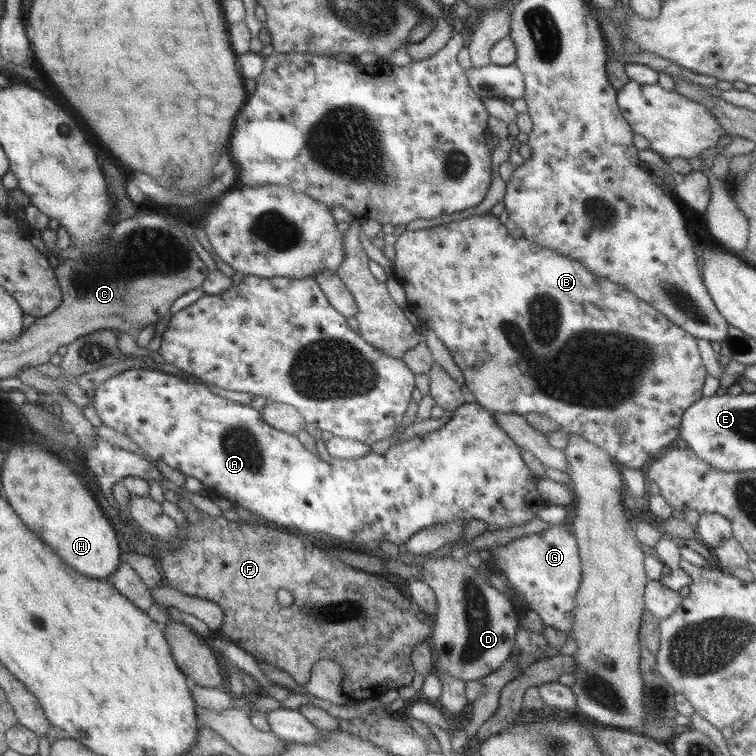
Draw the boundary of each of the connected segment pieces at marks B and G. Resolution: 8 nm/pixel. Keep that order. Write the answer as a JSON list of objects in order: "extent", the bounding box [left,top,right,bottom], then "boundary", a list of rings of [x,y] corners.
[{"extent":[392,213,706,470],"boundary":[[[483,213],[482,215],[469,215],[467,218],[458,220],[458,221],[450,221],[449,224],[443,224],[440,226],[435,226],[433,228],[425,228],[425,230],[407,230],[403,232],[403,234],[399,234],[396,237],[396,242],[393,244],[394,248],[394,258],[392,261],[393,270],[396,280],[402,286],[407,301],[407,308],[418,317],[419,323],[422,327],[428,328],[432,330],[433,334],[439,338],[441,342],[443,342],[443,346],[449,350],[449,354],[451,354],[451,358],[455,361],[455,364],[461,370],[463,378],[464,378],[464,386],[470,390],[470,393],[473,395],[474,402],[479,404],[479,406],[483,406],[483,408],[487,408],[494,414],[499,412],[499,414],[519,414],[519,416],[525,416],[525,414],[529,414],[529,412],[535,412],[537,414],[543,414],[543,416],[547,416],[547,418],[553,420],[556,424],[559,424],[561,430],[567,432],[573,432],[573,434],[579,434],[580,438],[583,438],[583,441],[589,442],[591,445],[594,445],[596,448],[601,450],[605,450],[615,462],[617,462],[619,469],[620,468],[633,468],[633,470],[643,470],[645,466],[653,458],[657,458],[663,454],[663,451],[667,448],[670,448],[674,445],[675,439],[679,436],[679,426],[681,422],[681,416],[685,408],[687,408],[693,402],[699,400],[701,398],[701,388],[703,386],[703,380],[705,379],[706,370],[701,362],[700,354],[697,350],[697,339],[691,334],[687,334],[685,330],[681,327],[677,326],[675,323],[668,321],[663,314],[660,314],[653,306],[647,304],[647,302],[639,301],[639,298],[636,298],[631,291],[625,290],[623,287],[619,288],[617,284],[599,277],[599,275],[595,275],[588,271],[585,268],[585,265],[581,264],[577,259],[573,259],[571,257],[567,257],[567,255],[559,254],[557,251],[553,251],[553,249],[549,247],[542,247],[535,242],[530,242],[525,238],[511,238],[509,234],[507,234],[507,230],[505,226],[499,222],[497,217],[495,217],[492,213]]]},{"extent":[475,525,581,633],"boundary":[[[553,525],[490,550],[493,566],[475,568],[475,571],[511,601],[517,616],[521,619],[525,612],[534,610],[543,625],[564,633],[570,630],[581,580],[581,560],[571,530]]]}]

